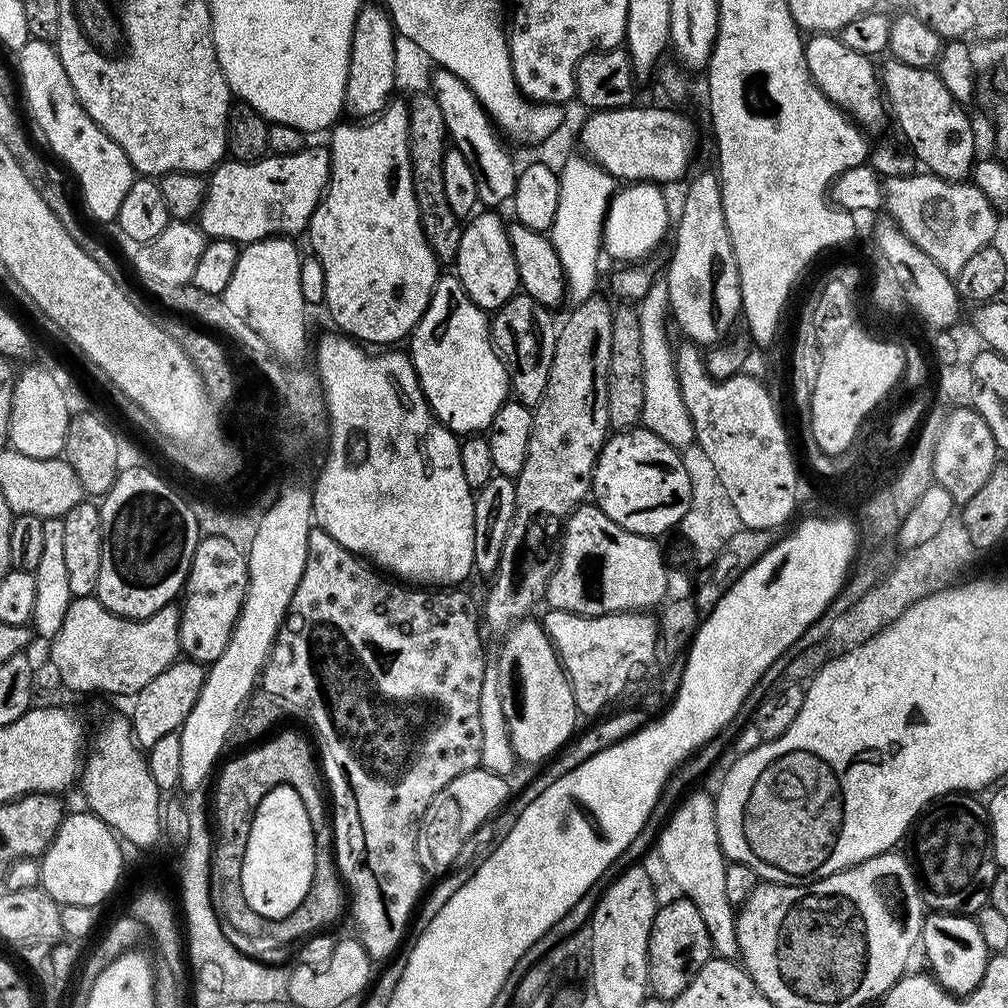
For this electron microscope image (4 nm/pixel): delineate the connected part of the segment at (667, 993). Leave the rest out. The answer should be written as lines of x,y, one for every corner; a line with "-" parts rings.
679,898
657,907
648,946
648,987
653,997
676,1000
713,956
710,930
706,930
706,922
702,922
702,914
698,914
698,906
692,900

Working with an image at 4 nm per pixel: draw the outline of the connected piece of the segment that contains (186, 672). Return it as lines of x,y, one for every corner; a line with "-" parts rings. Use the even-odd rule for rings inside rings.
180,658
166,670
162,670
162,674
158,674
158,678
146,682
146,686
142,686
142,690
136,693
131,701
133,704
130,719
132,735
141,749
152,748
154,742
166,738
166,734
179,733
190,710
194,710
194,702
198,702
198,694
204,685
205,671
203,663
196,663
189,658

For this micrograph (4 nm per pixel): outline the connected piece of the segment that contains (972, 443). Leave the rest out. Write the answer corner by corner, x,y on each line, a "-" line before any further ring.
972,406
956,408
945,415
945,426
934,451
935,483
945,488
957,505
963,506
990,478
998,463
998,449
990,426

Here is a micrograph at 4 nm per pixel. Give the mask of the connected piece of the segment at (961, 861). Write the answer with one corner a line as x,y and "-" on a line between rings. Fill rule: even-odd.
972,794
940,796
916,817
910,836
911,859
929,909
975,917
988,904
988,891
998,865
994,858
992,829
988,827
987,807
975,799
977,797

